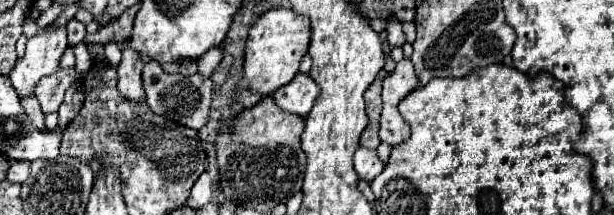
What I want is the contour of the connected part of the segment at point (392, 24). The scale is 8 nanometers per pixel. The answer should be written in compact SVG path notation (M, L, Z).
M390 19L386 21L386 35L388 35L388 43L390 45L402 45L406 39L404 39L404 33L402 33L402 25L398 19Z

